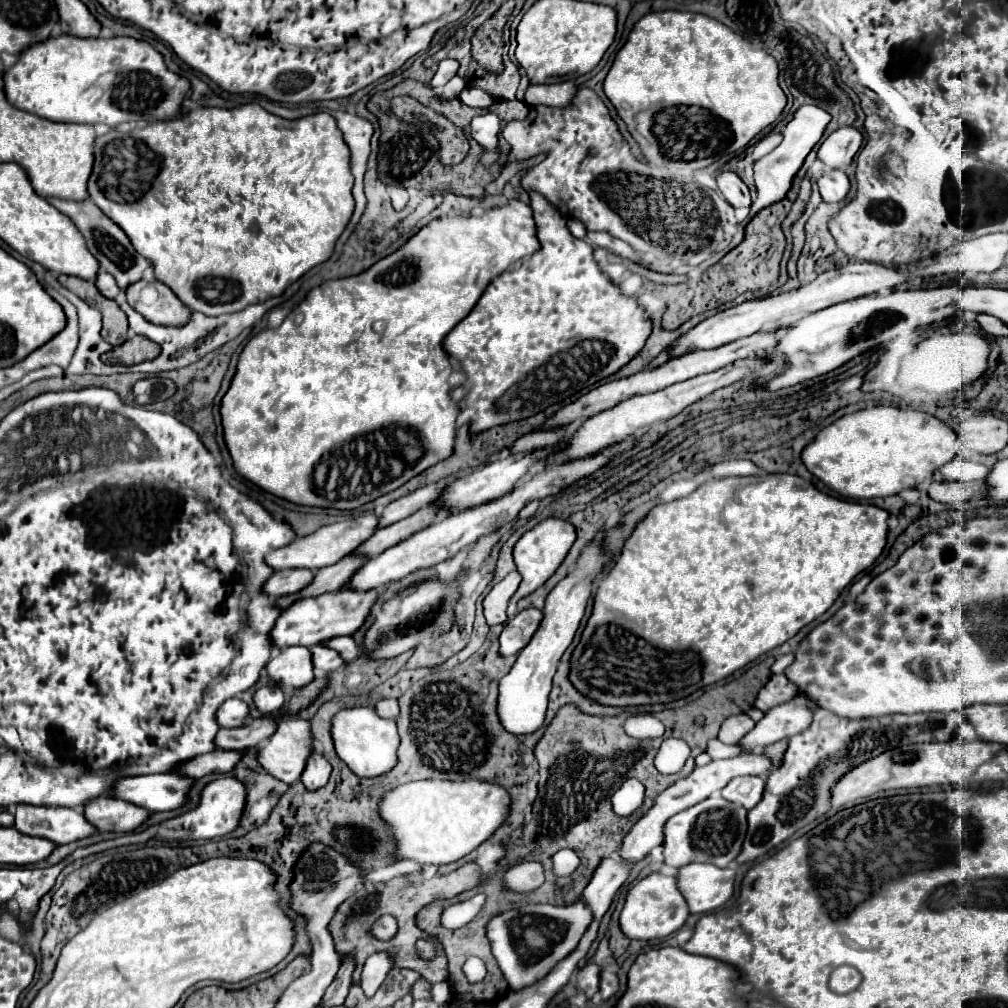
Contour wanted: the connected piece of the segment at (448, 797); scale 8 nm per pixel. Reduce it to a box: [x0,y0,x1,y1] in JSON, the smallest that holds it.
[378,780,508,864]

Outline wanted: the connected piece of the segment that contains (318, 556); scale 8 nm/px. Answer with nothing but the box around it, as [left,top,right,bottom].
[264,514,376,572]

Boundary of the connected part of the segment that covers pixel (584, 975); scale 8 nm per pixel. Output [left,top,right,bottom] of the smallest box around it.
[576,964,600,998]

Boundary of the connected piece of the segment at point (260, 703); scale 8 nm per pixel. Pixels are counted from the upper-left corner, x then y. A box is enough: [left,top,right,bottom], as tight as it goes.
[254,685,284,714]

